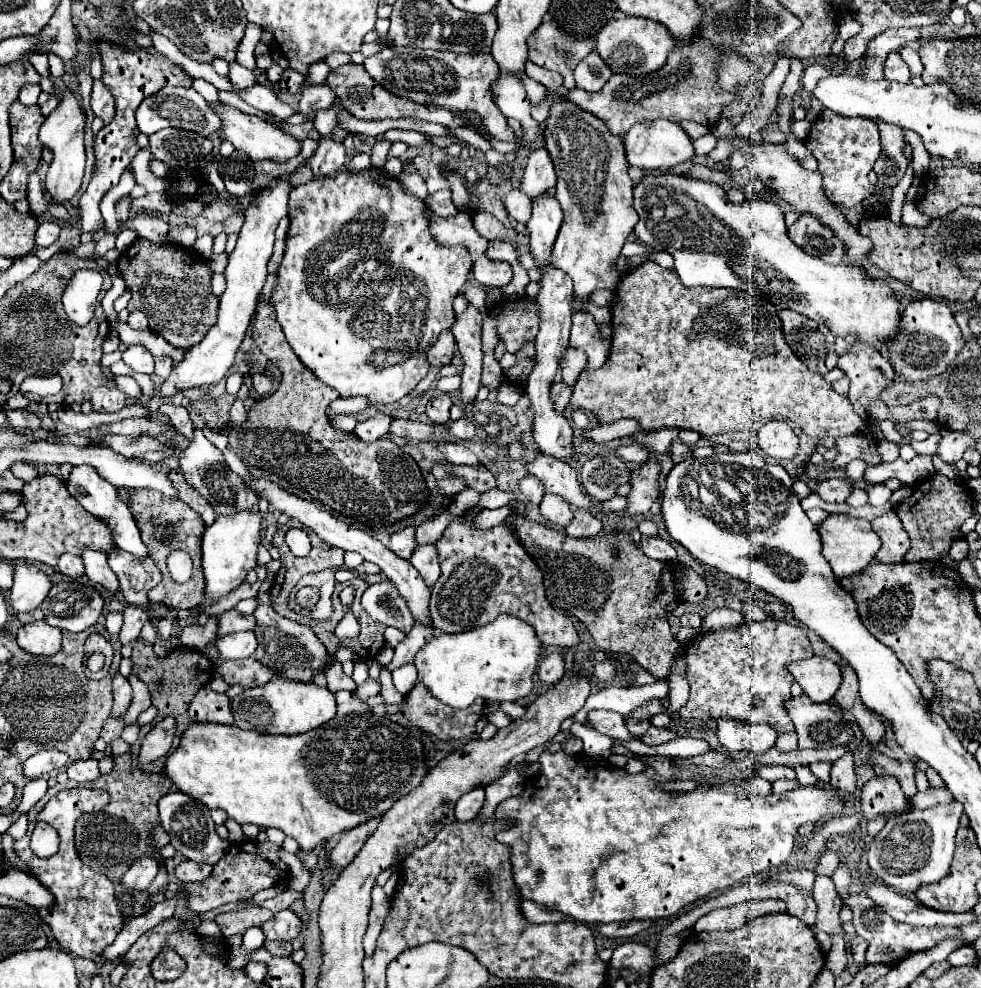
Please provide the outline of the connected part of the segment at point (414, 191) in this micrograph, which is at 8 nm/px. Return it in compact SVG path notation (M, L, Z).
M400 173L398 175L398 183L404 187L406 193L418 197L418 199L426 199L428 191L426 191L426 183L418 173Z

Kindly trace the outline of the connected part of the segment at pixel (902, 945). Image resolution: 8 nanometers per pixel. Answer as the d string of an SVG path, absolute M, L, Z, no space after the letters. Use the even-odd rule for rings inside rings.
M858 893L858 895L850 895L848 897L848 905L854 911L854 927L856 933L860 937L864 937L868 941L868 951L866 951L866 961L868 963L890 963L894 965L896 961L904 959L910 953L916 951L924 951L924 949L932 949L934 945L938 945L942 939L946 937L956 937L960 935L960 931L956 927L936 927L936 929L926 929L926 927L914 927L914 925L906 925L900 921L894 921L890 915L886 915L882 909L878 909L878 905L874 905L866 893Z

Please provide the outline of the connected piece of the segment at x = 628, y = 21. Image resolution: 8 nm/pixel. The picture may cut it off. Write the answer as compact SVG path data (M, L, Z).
M622 17L606 23L598 33L598 55L606 61L612 73L626 73L626 75L650 75L662 69L668 61L668 55L674 51L674 41L664 25L650 21L650 19L636 19L636 17Z

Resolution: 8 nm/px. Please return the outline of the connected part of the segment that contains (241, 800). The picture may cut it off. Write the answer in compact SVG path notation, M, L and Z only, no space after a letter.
M372 711L350 713L344 719L334 717L304 735L258 735L236 725L190 723L178 749L166 759L164 775L178 791L202 801L208 809L222 809L230 819L254 823L258 827L276 827L294 837L306 851L322 839L348 831L370 817L386 813L400 797L418 787L426 775L422 741L398 723Z

